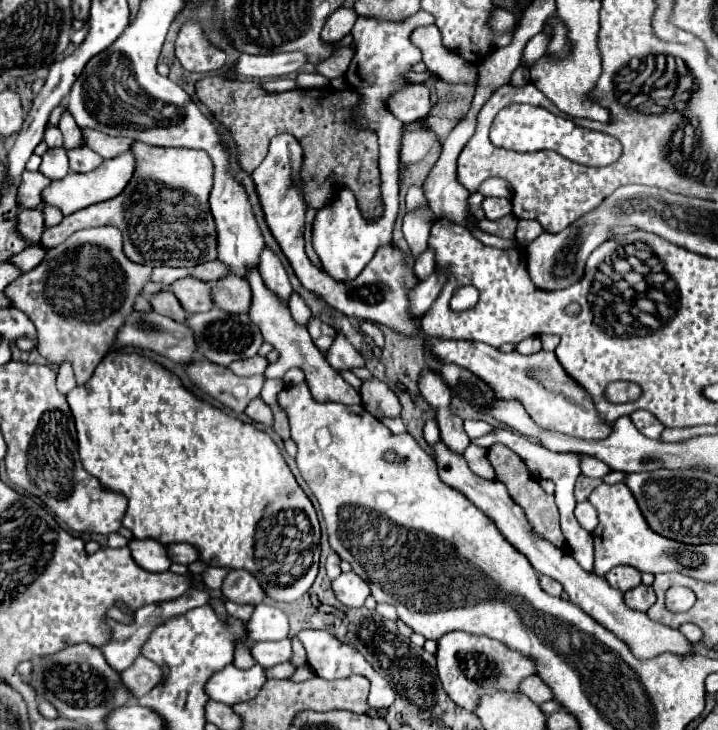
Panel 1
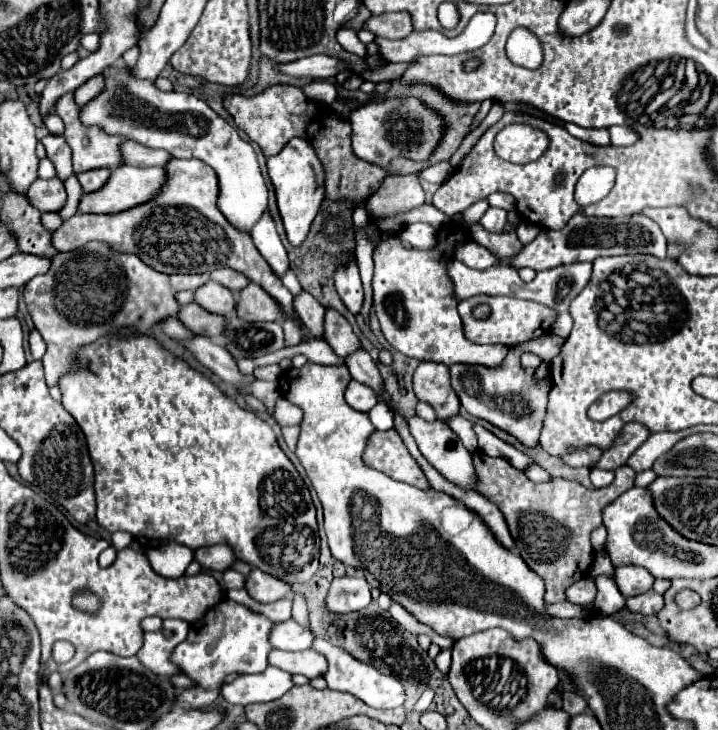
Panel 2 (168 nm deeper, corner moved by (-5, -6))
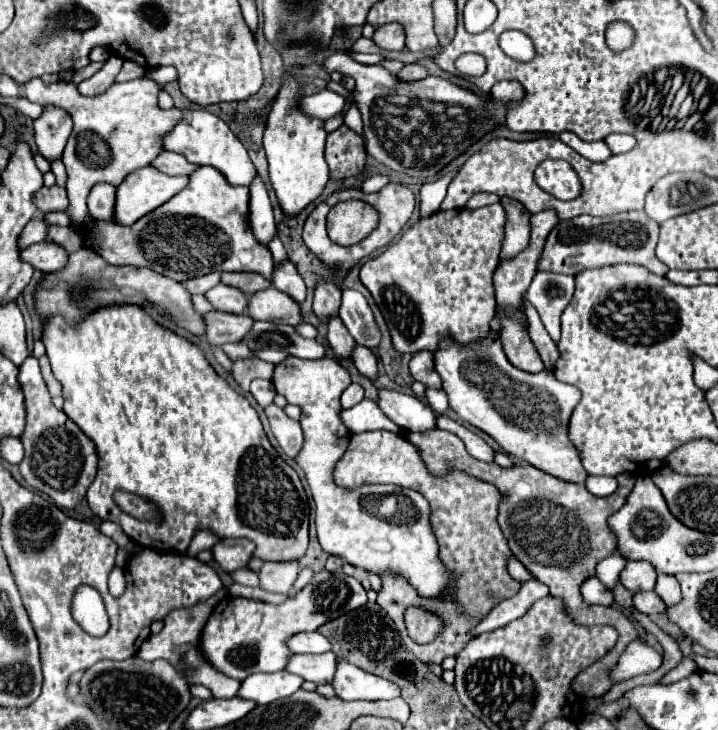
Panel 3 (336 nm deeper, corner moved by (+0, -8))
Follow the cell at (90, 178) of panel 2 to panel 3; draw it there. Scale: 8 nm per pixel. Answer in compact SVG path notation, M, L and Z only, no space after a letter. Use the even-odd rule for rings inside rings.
M97 183L97 187L91 187L91 195L87 197L91 217L113 221L113 203L115 203L115 187L111 187L109 183Z

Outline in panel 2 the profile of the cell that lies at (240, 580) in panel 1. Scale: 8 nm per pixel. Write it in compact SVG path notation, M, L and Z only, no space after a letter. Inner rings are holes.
M252 569L252 573L246 579L246 589L252 599L256 599L260 603L270 603L270 601L278 601L278 599L286 597L292 591L292 585L282 579L272 577L260 569Z

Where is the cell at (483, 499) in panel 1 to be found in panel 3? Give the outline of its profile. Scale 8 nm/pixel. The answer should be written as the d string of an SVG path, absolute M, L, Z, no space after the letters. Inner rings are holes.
M379 389L381 411L403 431L433 431L437 429L437 417L431 407L405 391Z

